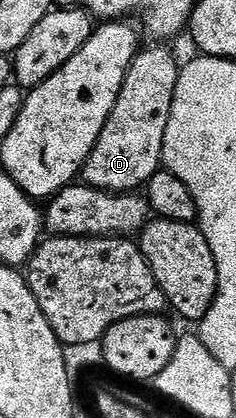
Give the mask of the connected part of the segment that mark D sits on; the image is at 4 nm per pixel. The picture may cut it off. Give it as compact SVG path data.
M169 46L142 47L125 73L115 110L95 142L95 150L85 163L80 179L91 188L104 192L132 192L144 189L150 178L162 167L163 134L167 134L167 118L171 118L171 102L181 73Z

